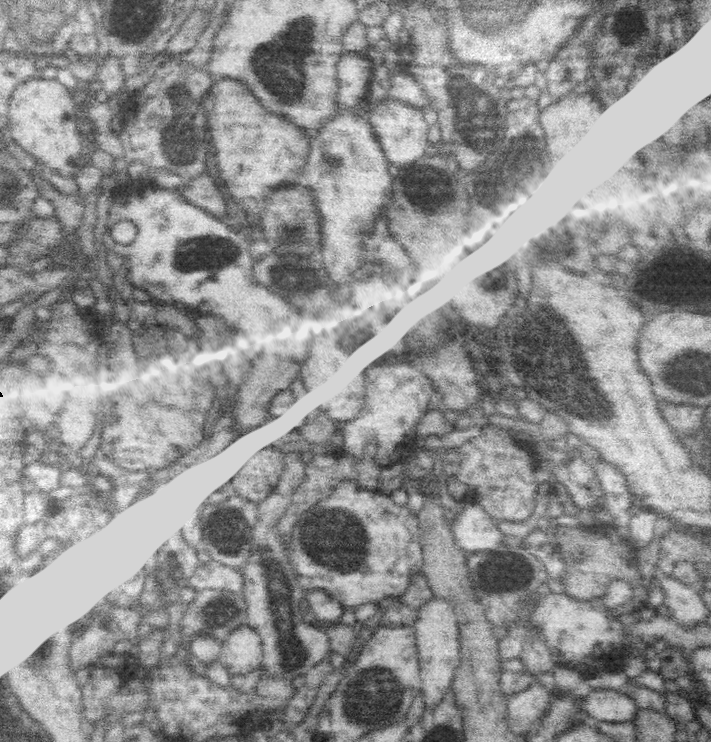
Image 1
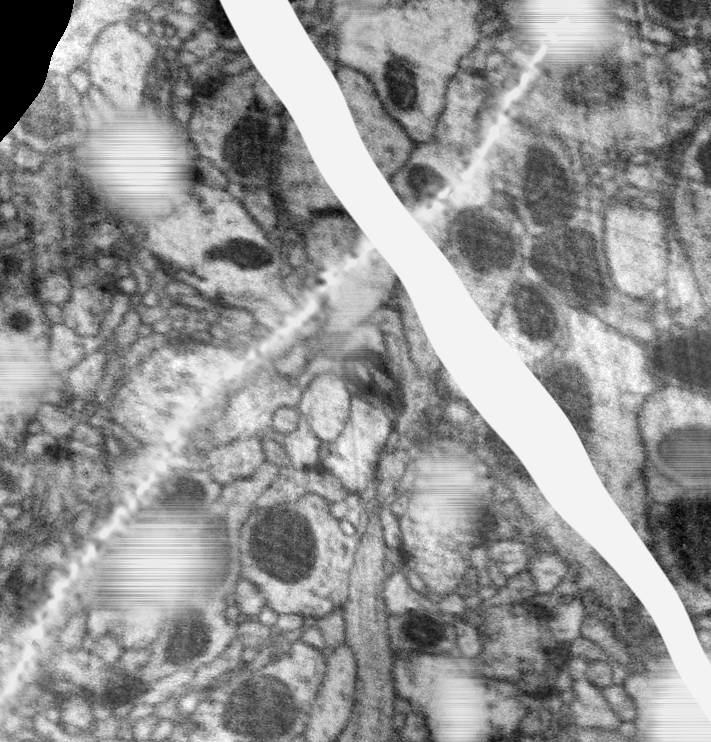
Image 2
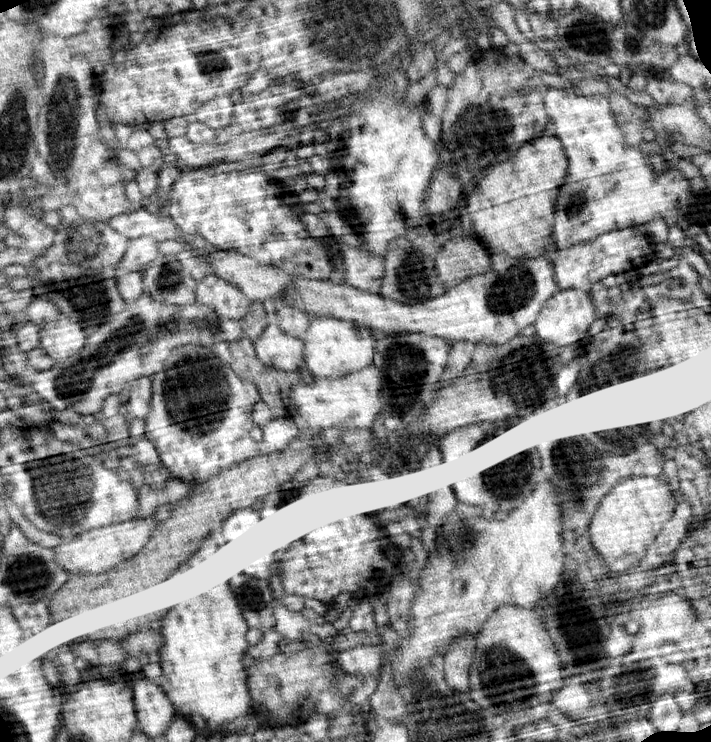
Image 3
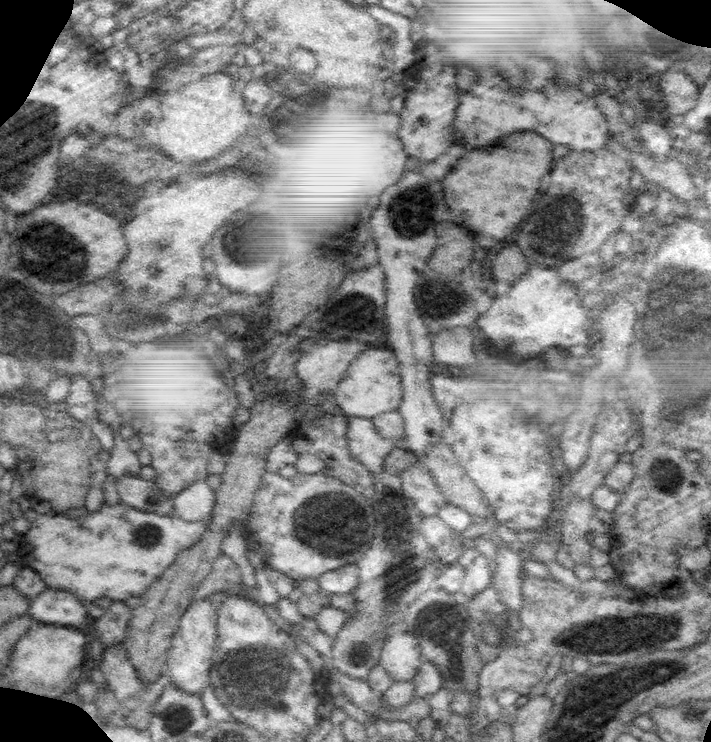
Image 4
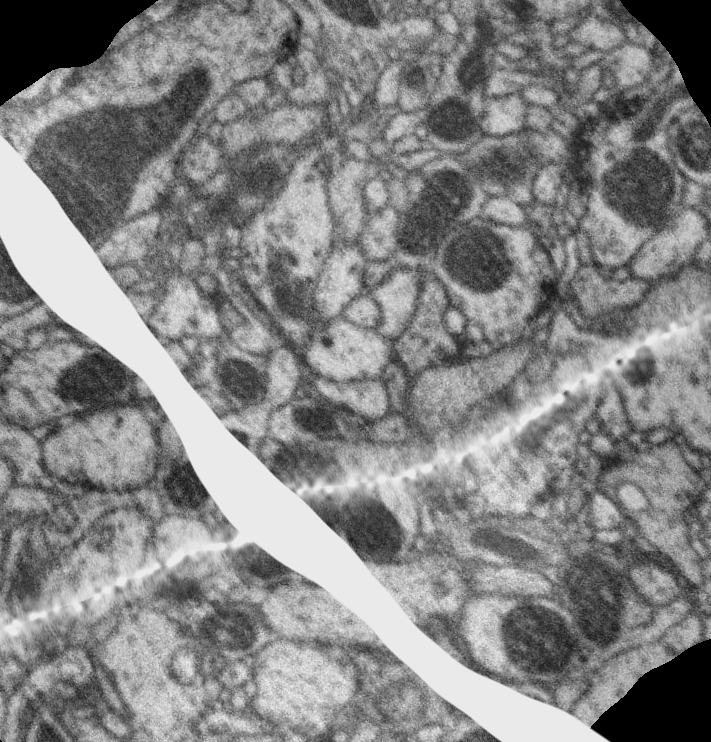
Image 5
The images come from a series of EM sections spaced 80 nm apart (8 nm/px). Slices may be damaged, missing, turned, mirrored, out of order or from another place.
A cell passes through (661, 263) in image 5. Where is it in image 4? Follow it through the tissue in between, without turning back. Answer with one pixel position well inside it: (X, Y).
(191, 657)

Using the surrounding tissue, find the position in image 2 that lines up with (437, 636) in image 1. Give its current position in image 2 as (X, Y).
(341, 670)

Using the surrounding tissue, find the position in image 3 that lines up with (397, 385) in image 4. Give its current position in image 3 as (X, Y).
(331, 320)

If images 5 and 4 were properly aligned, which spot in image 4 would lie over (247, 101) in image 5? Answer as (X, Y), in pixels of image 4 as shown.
(612, 488)

